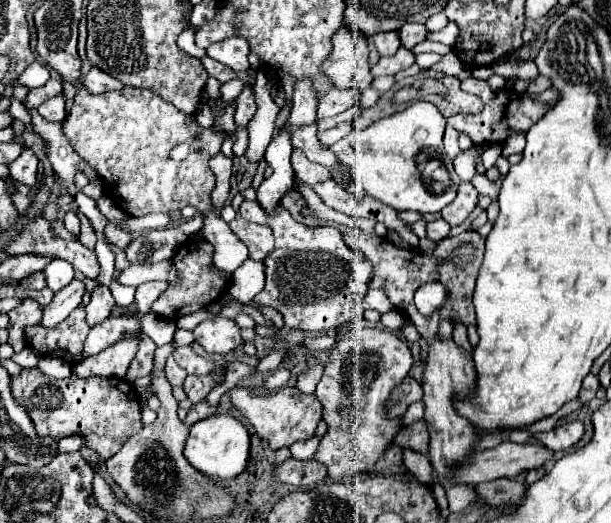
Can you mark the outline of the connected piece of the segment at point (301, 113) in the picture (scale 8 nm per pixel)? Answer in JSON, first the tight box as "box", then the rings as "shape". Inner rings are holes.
{"box":[286,80,318,124],"shape":[[[300,80],[294,90],[294,106],[286,124],[314,124],[314,106],[318,104],[310,80]]]}

